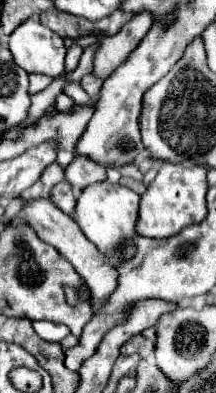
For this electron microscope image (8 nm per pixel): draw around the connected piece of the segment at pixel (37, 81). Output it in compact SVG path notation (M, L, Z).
M32 73L32 75L30 75L30 95L34 95L34 93L46 89L50 83L52 83L50 77L46 77L46 75L38 75L38 73Z

